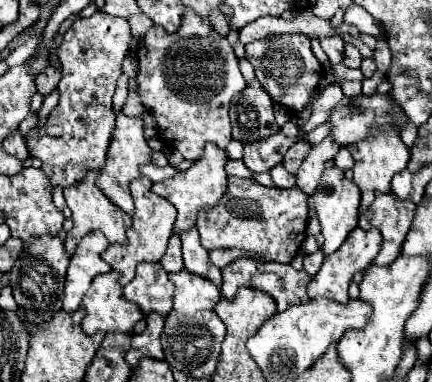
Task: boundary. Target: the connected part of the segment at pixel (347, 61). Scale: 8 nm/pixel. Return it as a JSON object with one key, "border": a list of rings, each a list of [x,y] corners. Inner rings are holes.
{"border":[[[348,43],[346,49],[344,49],[344,65],[356,69],[356,67],[360,67],[360,63],[362,63],[362,55],[360,55],[360,51],[358,51],[354,45]]]}

